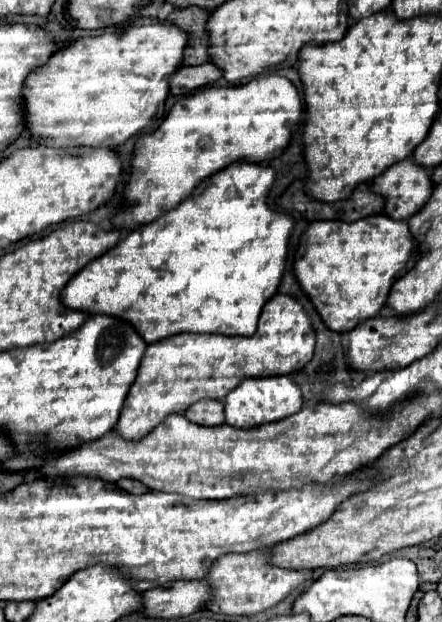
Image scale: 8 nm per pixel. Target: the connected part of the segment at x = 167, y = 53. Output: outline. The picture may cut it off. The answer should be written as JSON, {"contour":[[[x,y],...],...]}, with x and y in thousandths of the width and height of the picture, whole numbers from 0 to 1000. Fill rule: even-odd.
{"contour":[[[344,34],[335,40],[294,43],[276,56],[235,53],[235,56],[222,56],[222,59],[186,59],[186,63],[167,66],[163,72],[127,82],[104,98],[104,108],[86,108],[86,114],[77,114],[77,121],[68,121],[68,127],[59,127],[59,146],[50,146],[50,153],[59,153],[59,204],[63,204],[63,211],[72,214],[72,220],[86,220],[95,227],[95,233],[109,233],[109,236],[154,240],[154,236],[267,236],[267,233],[276,233],[281,227],[290,227],[294,220],[317,214],[326,204],[339,204],[339,201],[348,201],[348,198],[357,198],[367,191],[371,162],[380,156],[380,124],[407,105],[416,76],[421,76],[416,50],[394,43],[380,34]]]}

